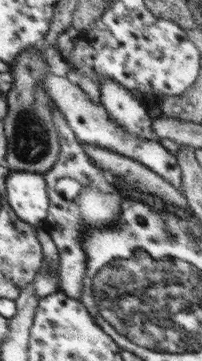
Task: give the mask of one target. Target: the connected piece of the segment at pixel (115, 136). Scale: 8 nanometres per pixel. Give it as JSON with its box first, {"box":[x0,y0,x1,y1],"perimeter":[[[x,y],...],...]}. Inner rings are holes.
{"box":[43,75,183,193],"perimeter":[[[48,75],[43,80],[43,88],[45,88],[47,95],[68,121],[72,132],[74,132],[80,144],[86,143],[92,146],[99,146],[103,149],[113,150],[122,156],[127,156],[132,160],[141,162],[144,166],[159,174],[165,181],[172,183],[183,193],[179,162],[174,154],[162,147],[159,140],[140,139],[140,137],[134,137],[130,133],[126,133],[117,122],[109,120],[107,110],[101,101],[94,102],[91,100],[81,87],[73,80],[70,80],[68,76]]]}

